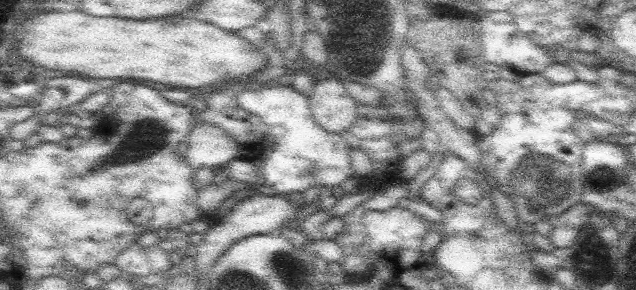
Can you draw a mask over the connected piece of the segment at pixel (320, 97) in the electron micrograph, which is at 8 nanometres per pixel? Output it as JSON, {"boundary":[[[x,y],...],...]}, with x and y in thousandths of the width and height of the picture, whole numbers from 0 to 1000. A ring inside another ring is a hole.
{"boundary":[[[525,266],[495,279],[486,366],[503,438],[539,466],[549,459],[563,397],[560,345],[547,321],[541,283]]]}

